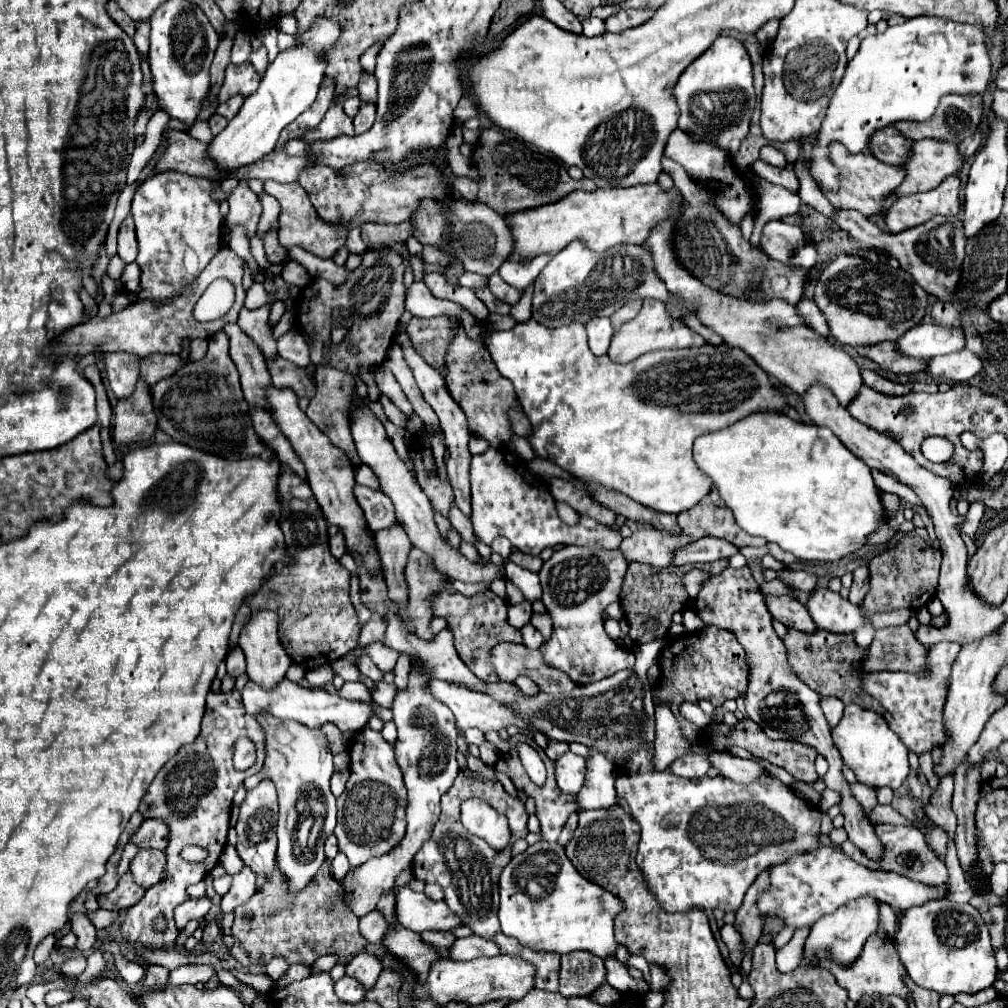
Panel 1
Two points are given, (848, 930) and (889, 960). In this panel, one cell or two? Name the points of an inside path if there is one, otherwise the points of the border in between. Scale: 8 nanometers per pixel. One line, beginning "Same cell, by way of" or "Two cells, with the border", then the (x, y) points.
Two cells, with the border (817, 965), (820, 958), (831, 958), (837, 963), (849, 966), (861, 954), (865, 941), (871, 935), (876, 934)

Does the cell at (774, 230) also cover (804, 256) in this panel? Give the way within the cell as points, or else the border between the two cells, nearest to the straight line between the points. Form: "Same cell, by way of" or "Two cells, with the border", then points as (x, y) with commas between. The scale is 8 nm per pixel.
Two cells, with the border (788, 265), (790, 263), (790, 258), (794, 255), (794, 250), (798, 248), (799, 245), (806, 244), (808, 240)

